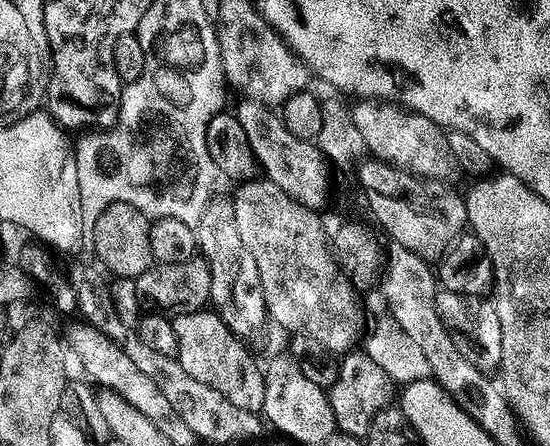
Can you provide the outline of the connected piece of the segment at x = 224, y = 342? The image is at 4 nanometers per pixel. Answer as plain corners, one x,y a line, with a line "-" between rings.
209,308
179,314
173,318
173,327
177,337
175,357
181,361
183,369
189,375
223,392
223,396
227,396
227,400
231,400
231,404
236,404
239,408
263,411
265,376
262,367
257,367
256,360
249,355
250,347
234,336
220,314

